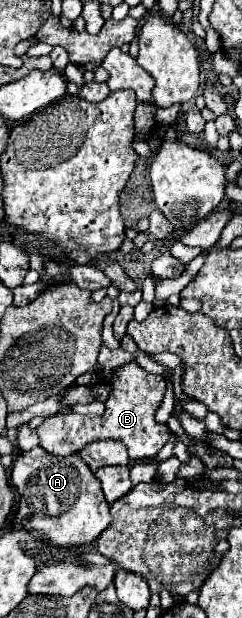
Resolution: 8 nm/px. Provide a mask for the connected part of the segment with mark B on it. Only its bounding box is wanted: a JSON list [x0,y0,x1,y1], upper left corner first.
[38,362,170,460]

